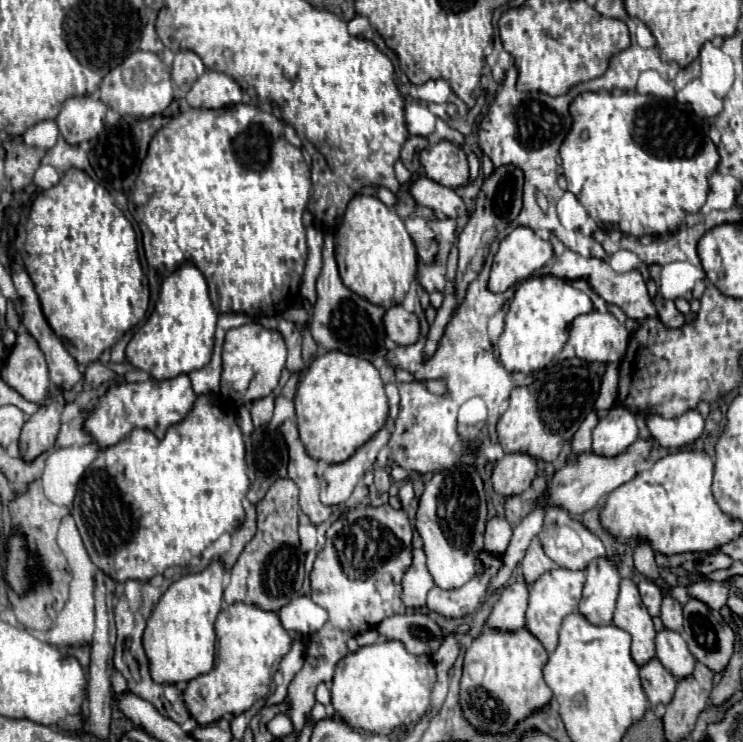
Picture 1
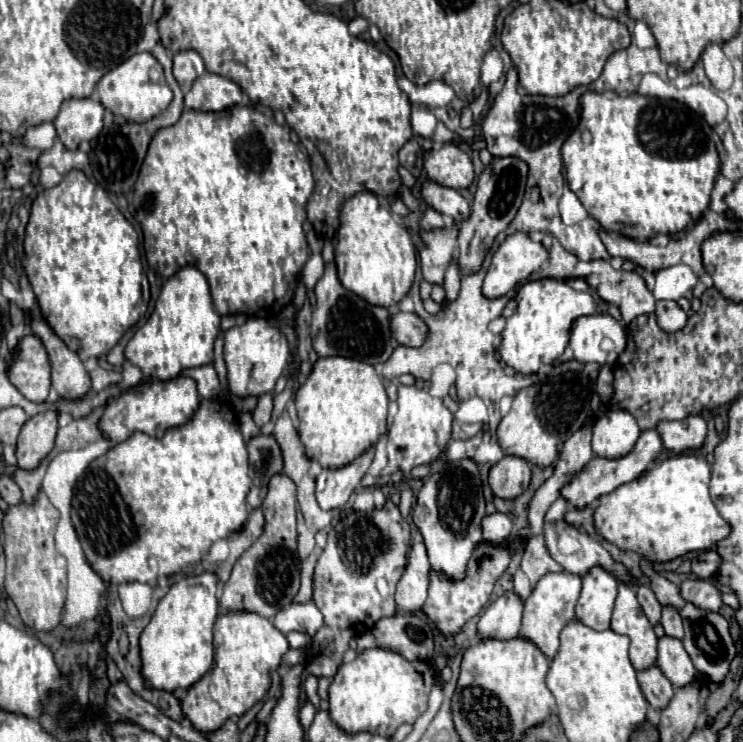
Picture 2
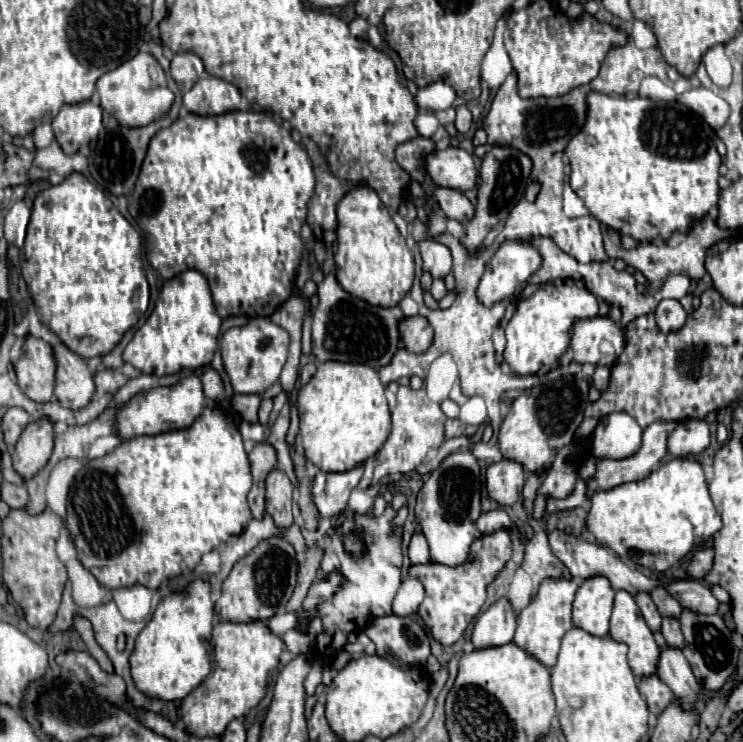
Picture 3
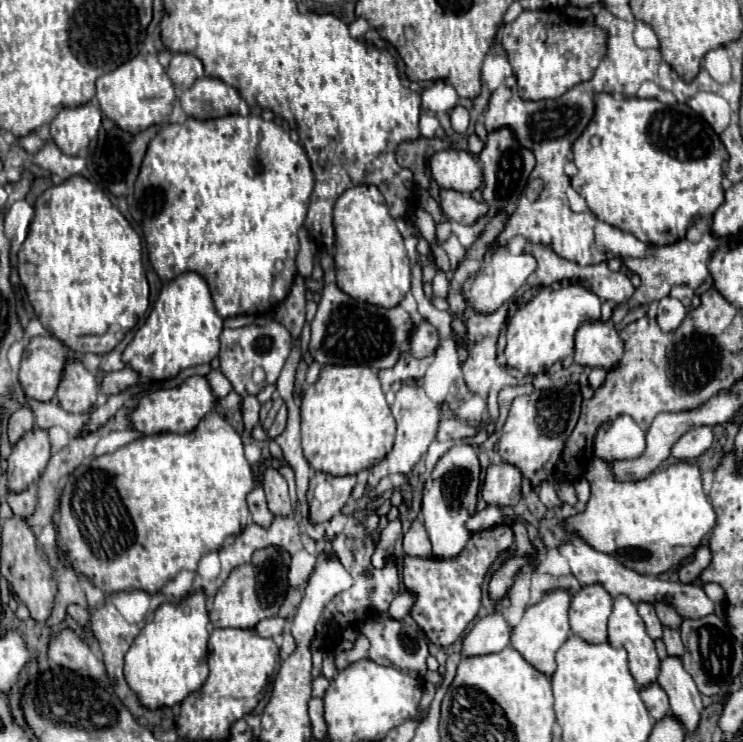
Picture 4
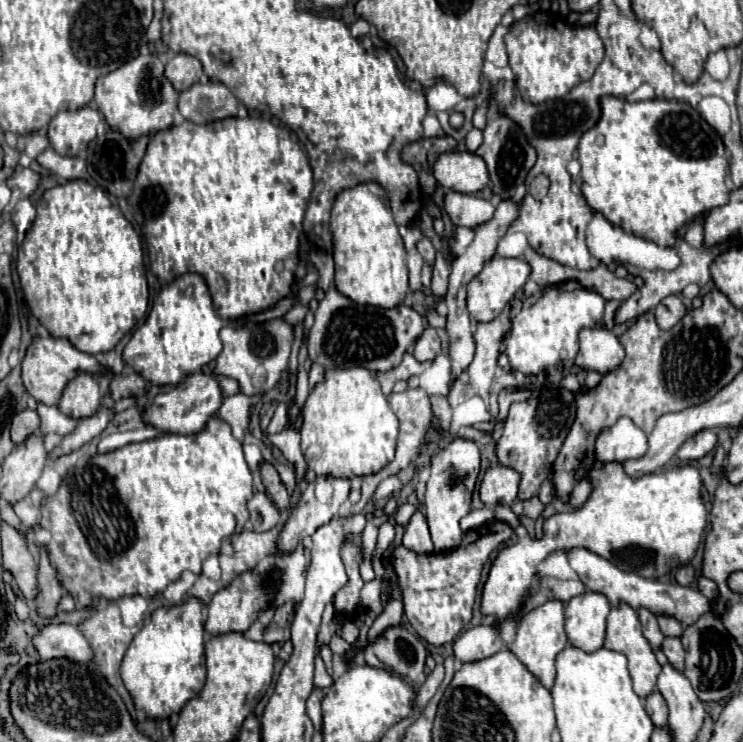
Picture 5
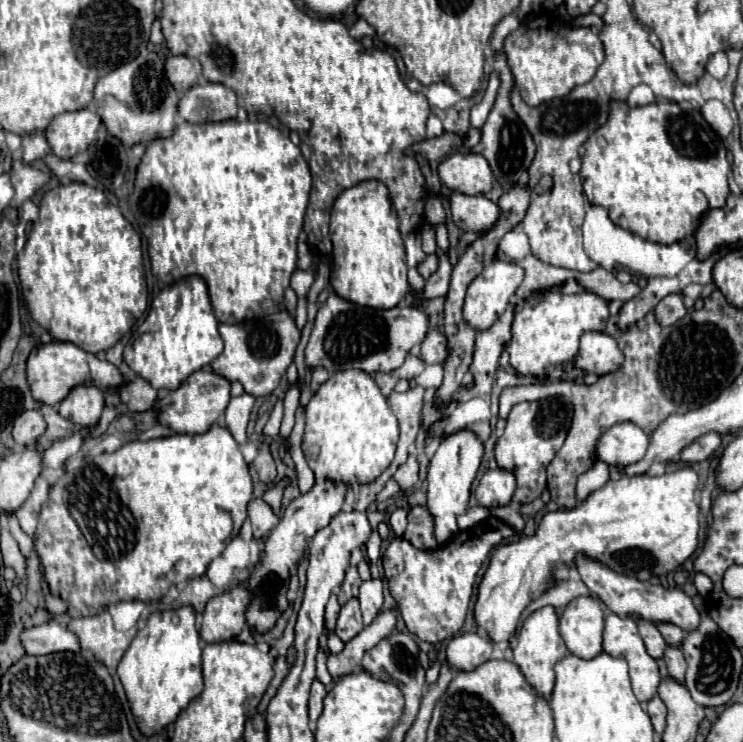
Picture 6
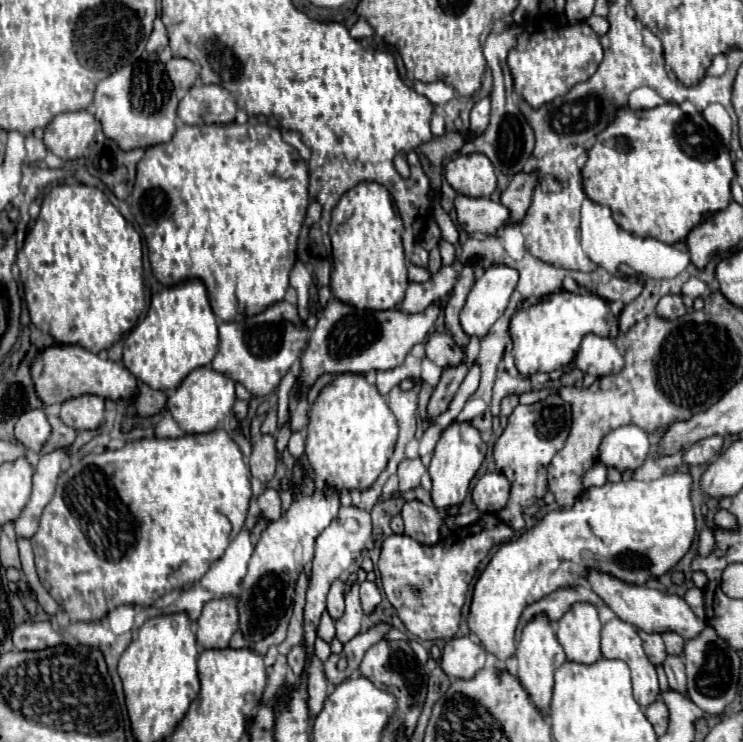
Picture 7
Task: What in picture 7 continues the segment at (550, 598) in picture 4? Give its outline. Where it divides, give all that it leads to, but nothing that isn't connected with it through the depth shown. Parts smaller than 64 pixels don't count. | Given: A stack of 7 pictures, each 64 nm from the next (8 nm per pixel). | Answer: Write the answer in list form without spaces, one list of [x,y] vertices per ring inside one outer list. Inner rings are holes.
[[[538,616],[522,632],[522,640],[516,648],[516,660],[518,660],[518,680],[524,684],[524,690],[528,692],[532,704],[544,712],[544,718],[550,714],[550,698],[552,698],[552,686],[554,686],[554,670],[560,668],[560,664],[566,662],[564,650],[556,640],[556,634],[552,630],[552,624],[546,616]]]

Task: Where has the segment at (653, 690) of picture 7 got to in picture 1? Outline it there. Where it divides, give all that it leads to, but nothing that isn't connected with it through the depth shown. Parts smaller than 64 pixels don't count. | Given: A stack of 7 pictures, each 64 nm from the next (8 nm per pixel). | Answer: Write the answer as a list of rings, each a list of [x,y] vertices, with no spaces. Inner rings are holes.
[[[632,580],[620,582],[620,594],[614,612],[614,626],[626,630],[632,636],[632,660],[642,666],[656,656],[654,638],[656,630],[648,610],[644,608],[638,588]]]

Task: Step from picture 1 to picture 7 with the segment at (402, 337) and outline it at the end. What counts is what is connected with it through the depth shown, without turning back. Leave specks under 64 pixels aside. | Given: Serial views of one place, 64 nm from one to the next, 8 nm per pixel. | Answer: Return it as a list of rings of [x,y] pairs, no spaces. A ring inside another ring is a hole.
[[[432,334],[426,342],[426,358],[440,368],[460,366],[466,360],[464,350],[448,334]]]

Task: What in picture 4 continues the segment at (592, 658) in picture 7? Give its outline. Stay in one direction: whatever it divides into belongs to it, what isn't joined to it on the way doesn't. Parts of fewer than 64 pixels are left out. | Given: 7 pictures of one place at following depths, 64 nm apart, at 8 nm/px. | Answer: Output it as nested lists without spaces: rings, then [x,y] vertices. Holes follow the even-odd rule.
[[[584,586],[570,602],[570,630],[590,644],[606,642],[606,622],[612,612],[612,598],[600,586]]]

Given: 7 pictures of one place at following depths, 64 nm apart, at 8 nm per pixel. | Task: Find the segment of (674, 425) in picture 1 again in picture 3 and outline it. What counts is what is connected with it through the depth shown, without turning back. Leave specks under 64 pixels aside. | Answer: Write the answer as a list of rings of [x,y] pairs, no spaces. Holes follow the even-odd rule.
[[[704,420],[682,422],[668,438],[668,452],[676,458],[696,456],[710,444],[710,430]]]

